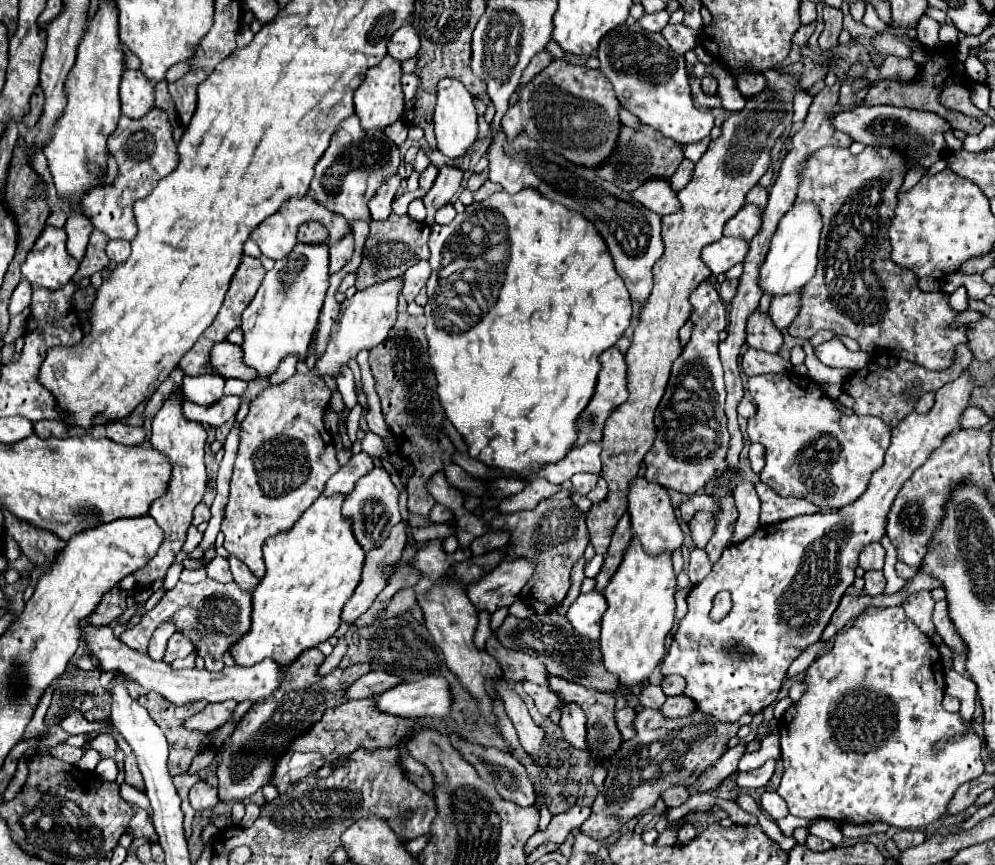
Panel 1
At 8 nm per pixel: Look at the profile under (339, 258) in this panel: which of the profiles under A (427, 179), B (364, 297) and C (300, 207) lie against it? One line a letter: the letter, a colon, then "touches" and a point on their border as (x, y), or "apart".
A: apart
B: apart
C: touches (341, 237)

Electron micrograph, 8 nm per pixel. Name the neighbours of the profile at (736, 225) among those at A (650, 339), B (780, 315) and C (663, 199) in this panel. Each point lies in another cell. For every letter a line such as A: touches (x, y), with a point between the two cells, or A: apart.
A: touches (731, 217)
B: apart
C: apart

